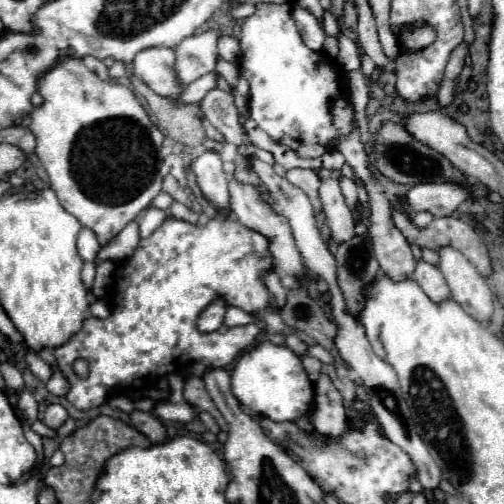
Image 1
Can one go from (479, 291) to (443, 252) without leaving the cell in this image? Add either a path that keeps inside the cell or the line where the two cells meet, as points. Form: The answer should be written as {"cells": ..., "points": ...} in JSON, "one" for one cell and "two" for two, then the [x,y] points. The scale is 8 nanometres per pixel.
{"cells":"one","points":[[464,268]]}

